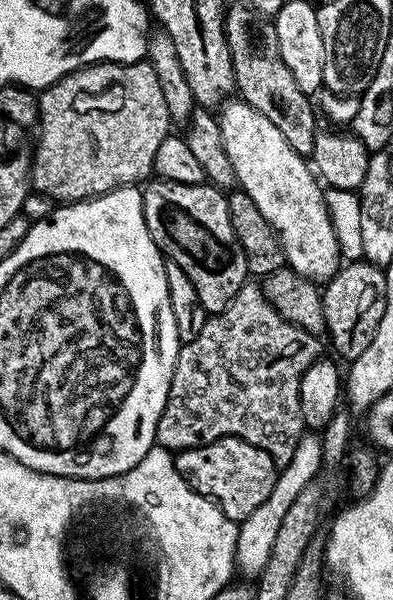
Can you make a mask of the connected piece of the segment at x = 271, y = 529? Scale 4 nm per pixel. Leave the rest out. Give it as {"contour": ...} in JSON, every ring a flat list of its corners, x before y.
{"contour":[[315,434,303,435,297,442,297,450,293,450,293,458,276,475,273,494,269,494,269,498,265,498,265,502,261,502,261,506,257,506,257,510,253,510,253,514,249,514,238,525,235,534,235,566,240,573,243,571,245,575,251,576,247,578,258,577,265,562,269,562,269,554,273,554,273,542,277,539,277,529,281,527,289,506,293,506,297,494,301,494,305,486,313,483,318,477,315,475,318,474,319,468,323,467,322,439]]}

